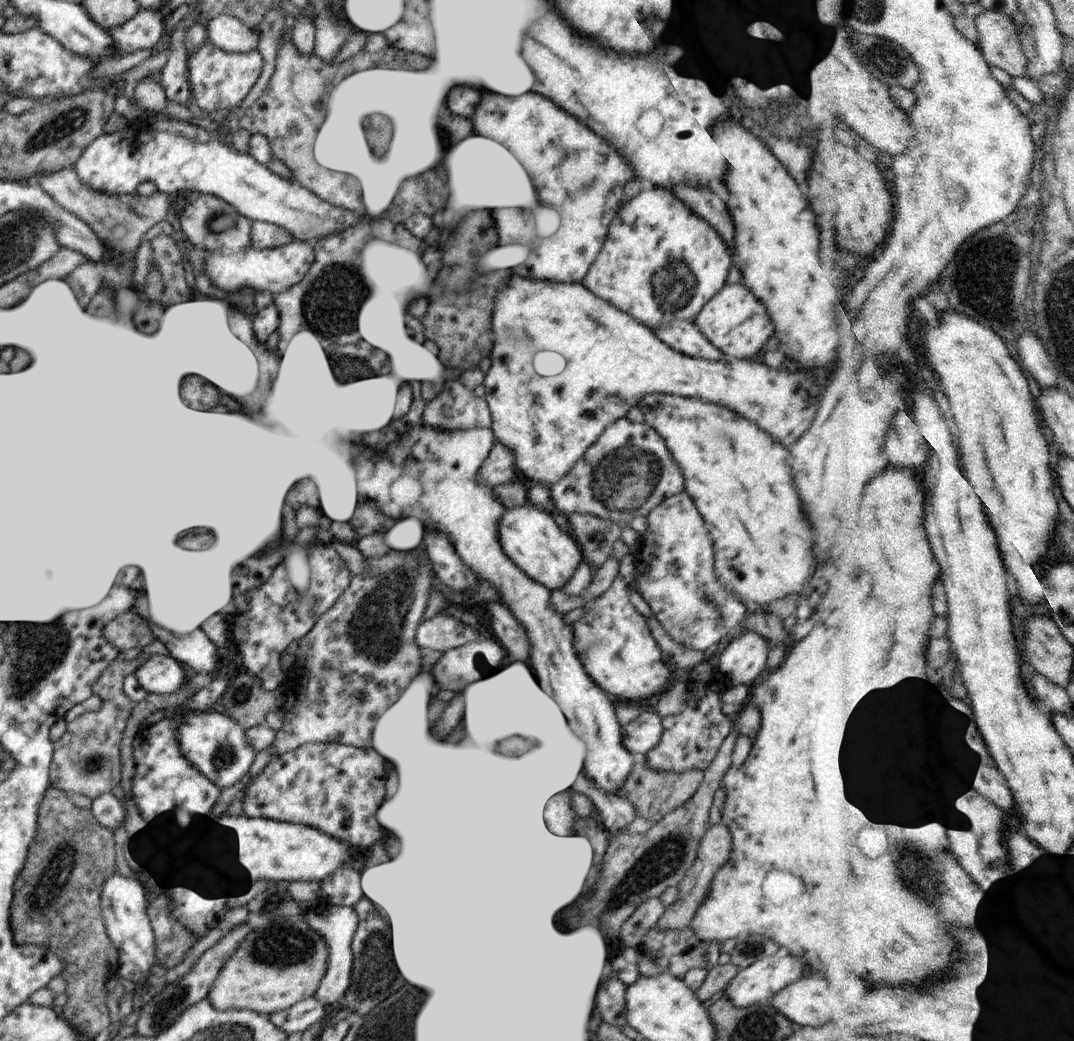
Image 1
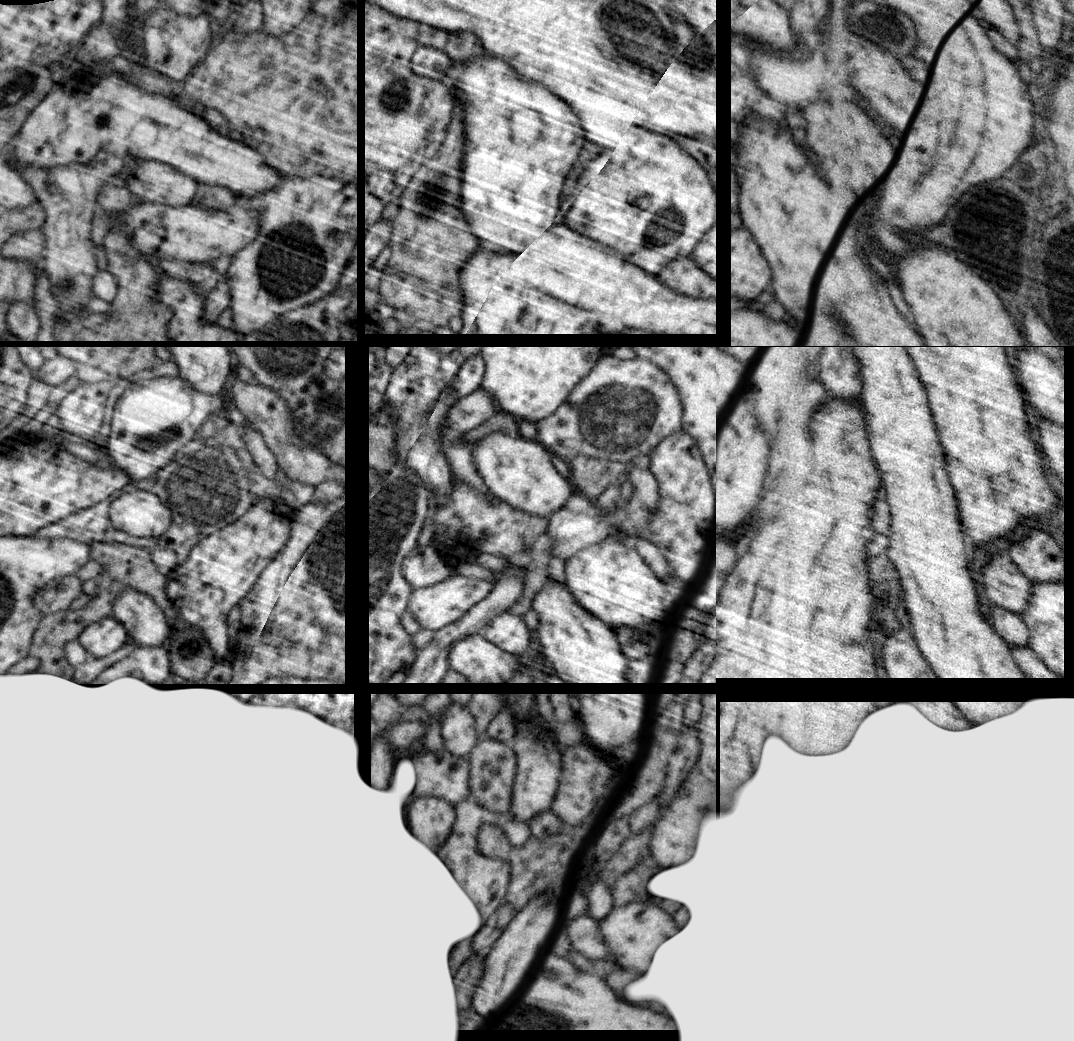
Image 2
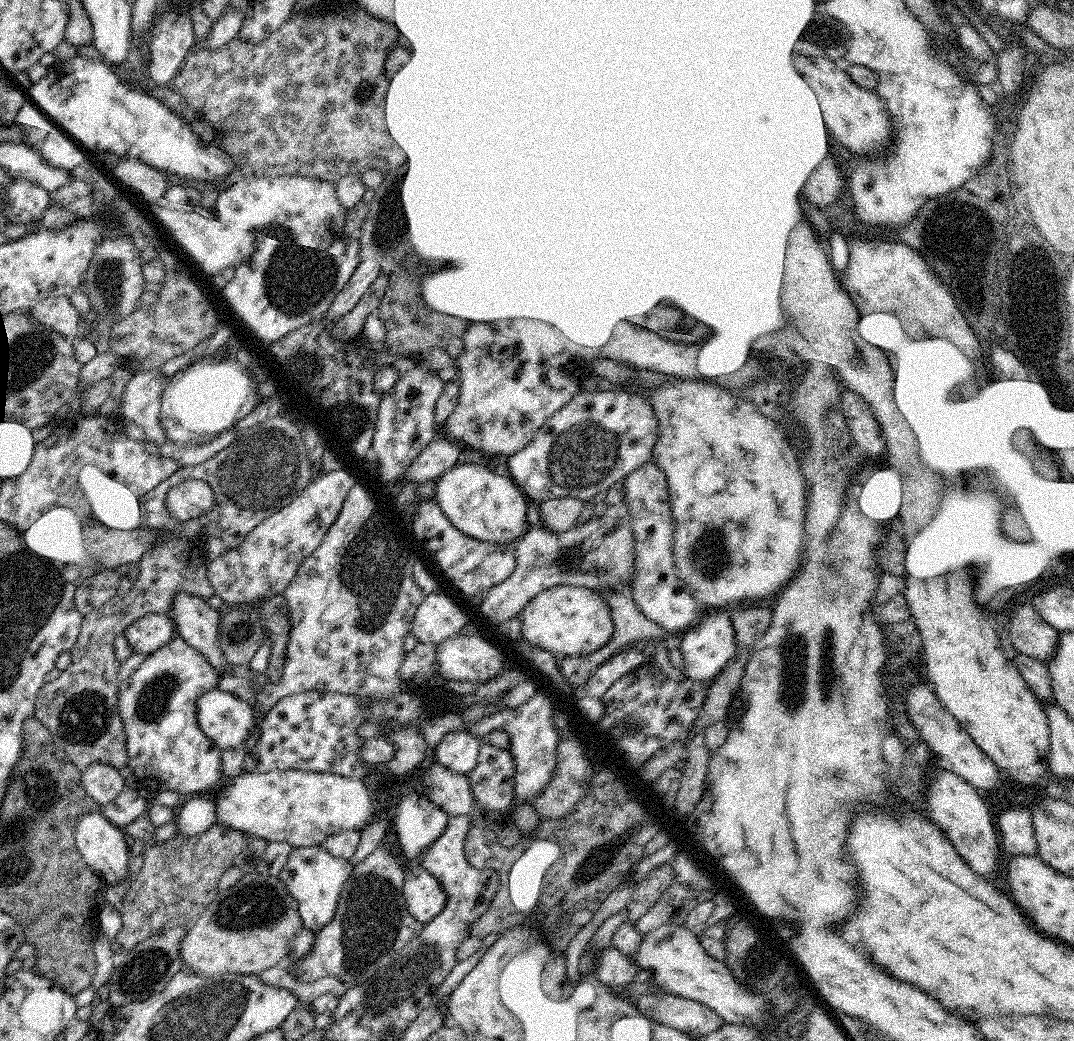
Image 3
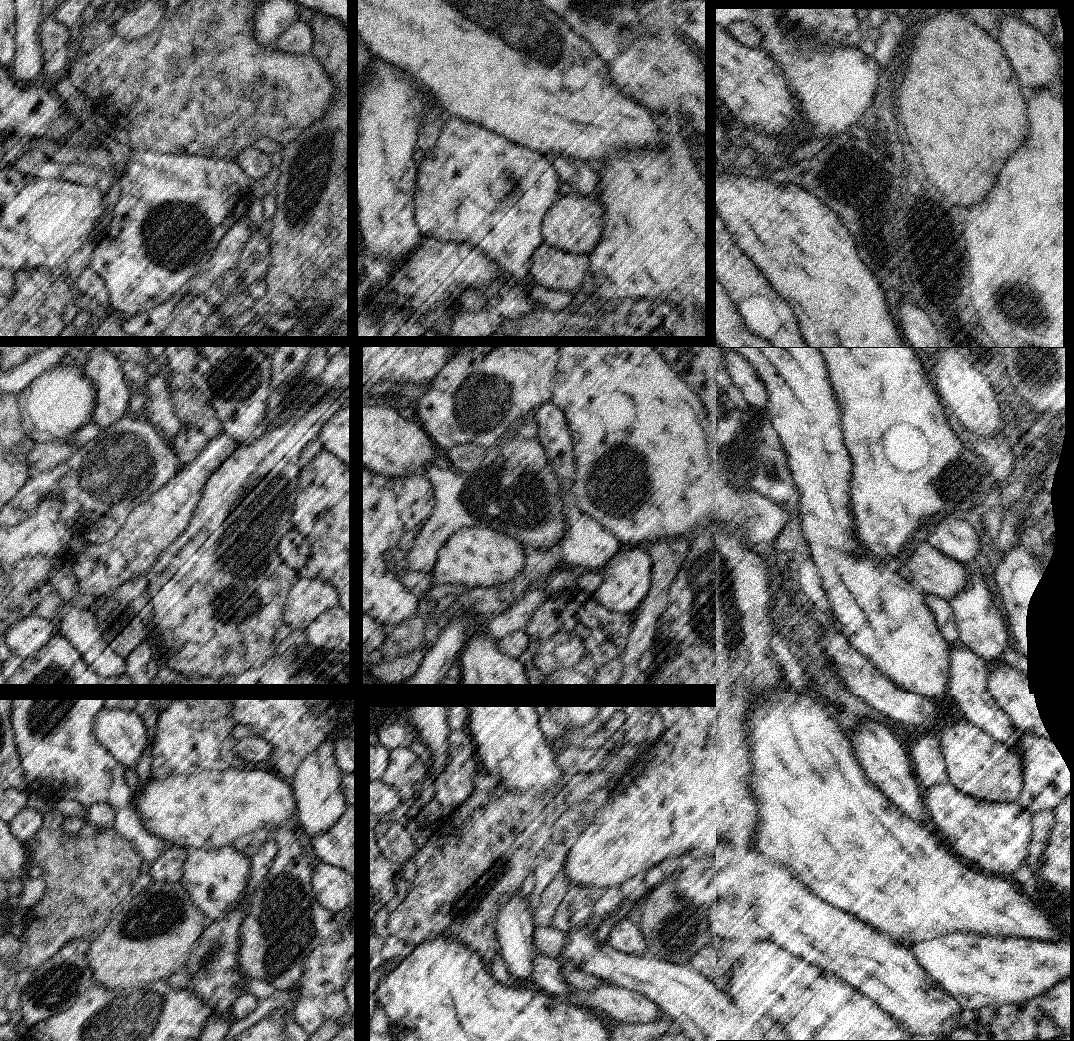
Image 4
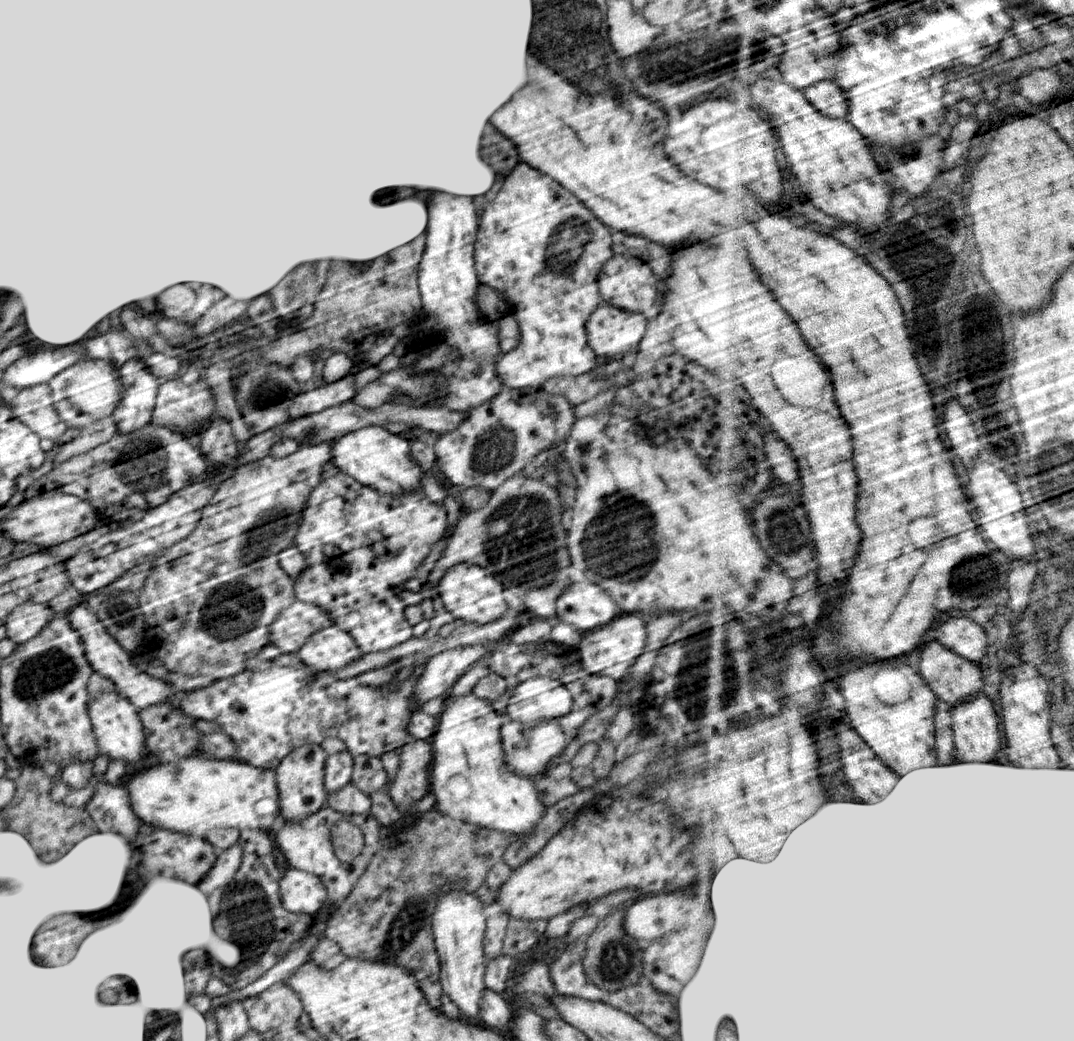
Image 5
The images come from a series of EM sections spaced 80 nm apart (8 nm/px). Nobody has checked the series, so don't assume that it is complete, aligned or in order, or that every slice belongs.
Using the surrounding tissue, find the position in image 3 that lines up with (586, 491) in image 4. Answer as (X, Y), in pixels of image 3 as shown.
(676, 558)

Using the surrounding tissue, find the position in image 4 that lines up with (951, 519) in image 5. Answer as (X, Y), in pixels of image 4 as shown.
(929, 427)

